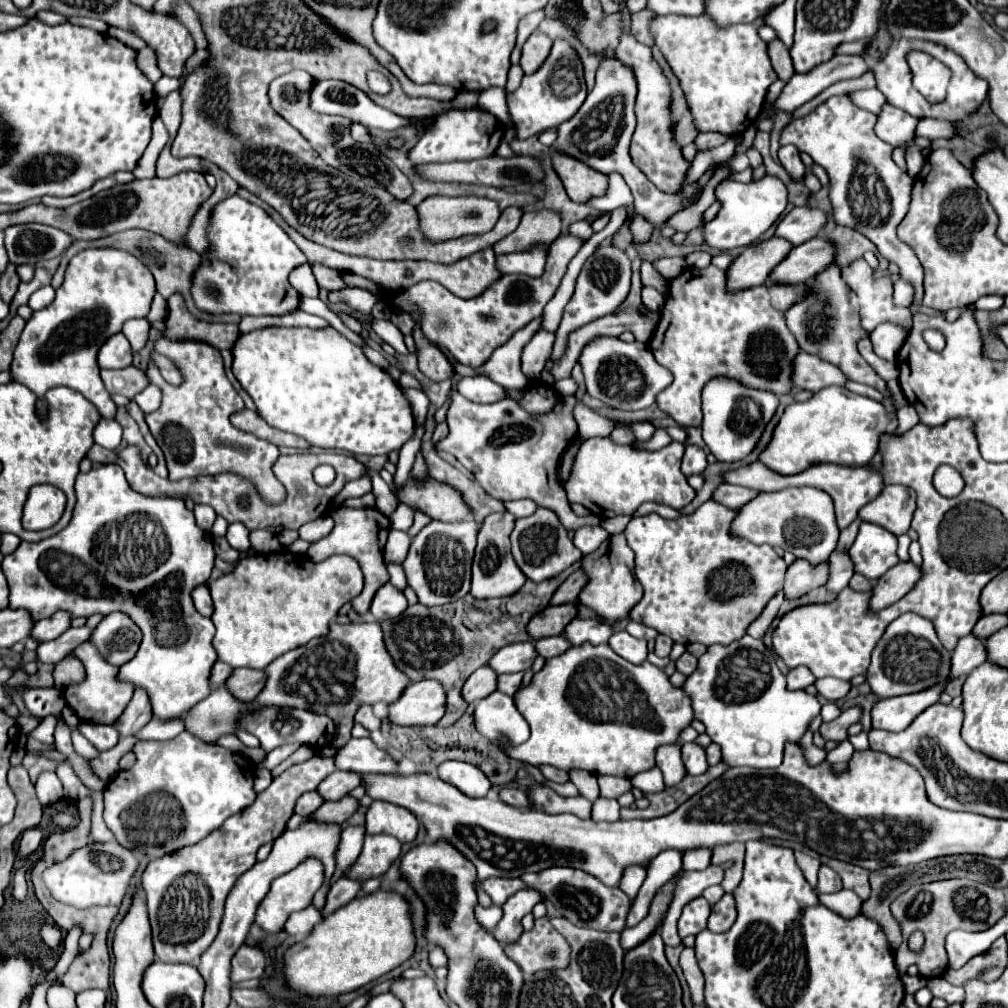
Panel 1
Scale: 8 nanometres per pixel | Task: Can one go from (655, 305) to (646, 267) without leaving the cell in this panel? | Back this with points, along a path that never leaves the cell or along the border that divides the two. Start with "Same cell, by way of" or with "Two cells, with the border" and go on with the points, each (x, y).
Two cells, with the border (643, 286), (653, 286), (653, 288), (656, 288), (661, 294), (663, 294), (663, 296), (665, 296), (665, 298)

